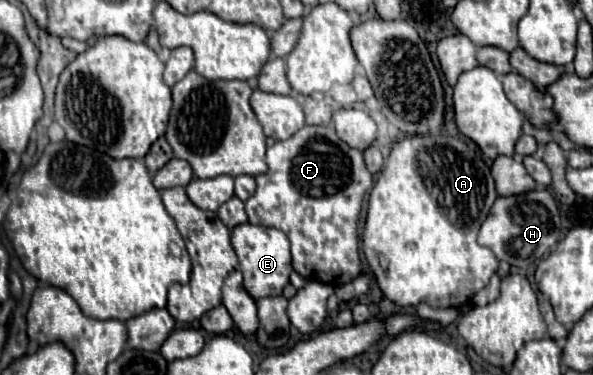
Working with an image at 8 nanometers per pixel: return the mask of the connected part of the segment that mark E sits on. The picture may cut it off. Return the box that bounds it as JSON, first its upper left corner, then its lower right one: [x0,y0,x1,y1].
[232,224,292,300]

